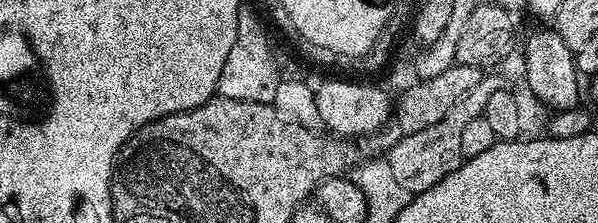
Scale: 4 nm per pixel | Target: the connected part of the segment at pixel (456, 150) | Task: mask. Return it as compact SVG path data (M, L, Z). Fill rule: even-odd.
M481 77L479 84L465 98L458 100L458 104L454 104L454 108L450 108L450 112L446 112L438 124L422 128L422 132L414 132L414 136L399 138L386 152L386 159L398 183L415 196L426 192L426 188L434 188L438 180L450 176L450 172L454 172L464 158L461 139L466 124L483 115L486 100L490 100L490 96L501 88L502 82L498 79Z

